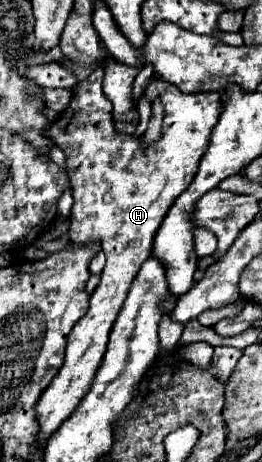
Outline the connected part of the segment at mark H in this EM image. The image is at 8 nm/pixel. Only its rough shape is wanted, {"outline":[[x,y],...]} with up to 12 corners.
{"outline":[[97,67],[47,127],[73,189],[69,241],[107,257],[39,445],[91,389],[111,327],[221,115],[151,81],[163,137],[117,135]]}

